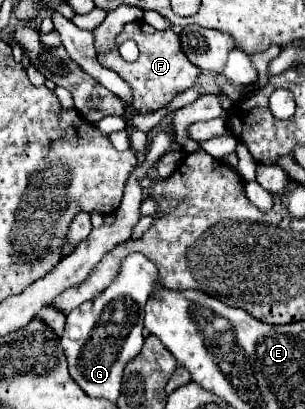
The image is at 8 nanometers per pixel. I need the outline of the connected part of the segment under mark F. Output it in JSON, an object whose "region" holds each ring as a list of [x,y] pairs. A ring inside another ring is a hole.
{"region":[[[144,21],[128,23],[116,39],[116,47],[106,55],[98,55],[98,61],[100,61],[100,65],[116,71],[132,87],[134,109],[138,113],[152,113],[152,111],[162,109],[168,101],[172,101],[172,97],[176,97],[178,93],[192,87],[200,73],[200,69],[196,65],[192,65],[188,61],[188,57],[184,55],[182,47],[180,47],[180,37],[172,29],[156,31],[154,27],[150,27]],[[126,39],[136,41],[138,49],[140,49],[140,57],[134,63],[126,63],[118,53],[118,45],[124,43]]]}

